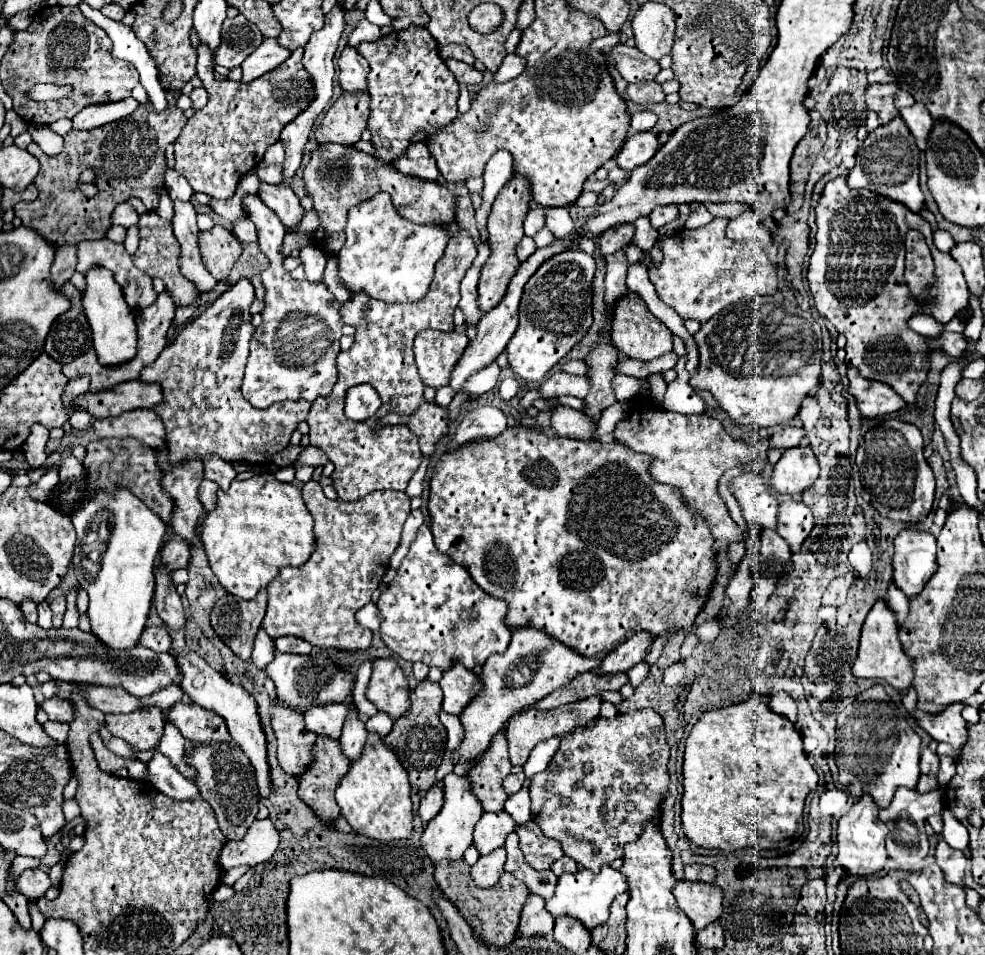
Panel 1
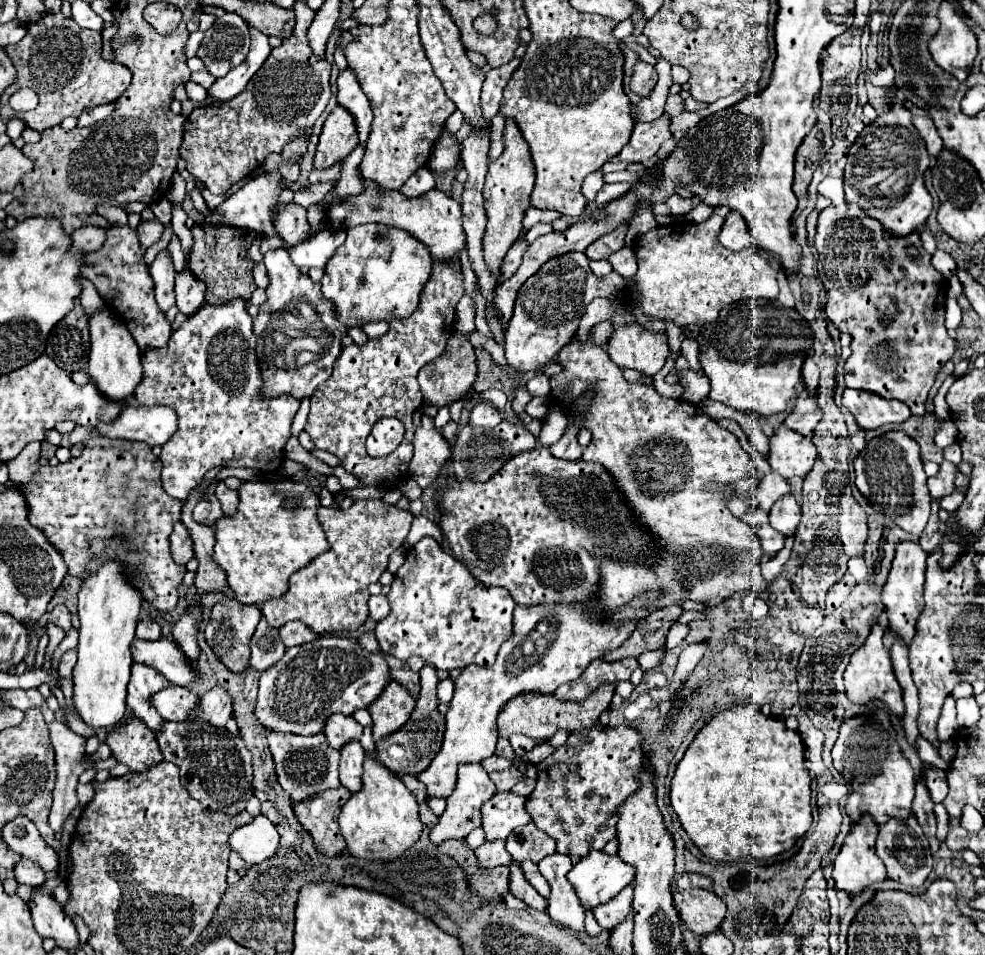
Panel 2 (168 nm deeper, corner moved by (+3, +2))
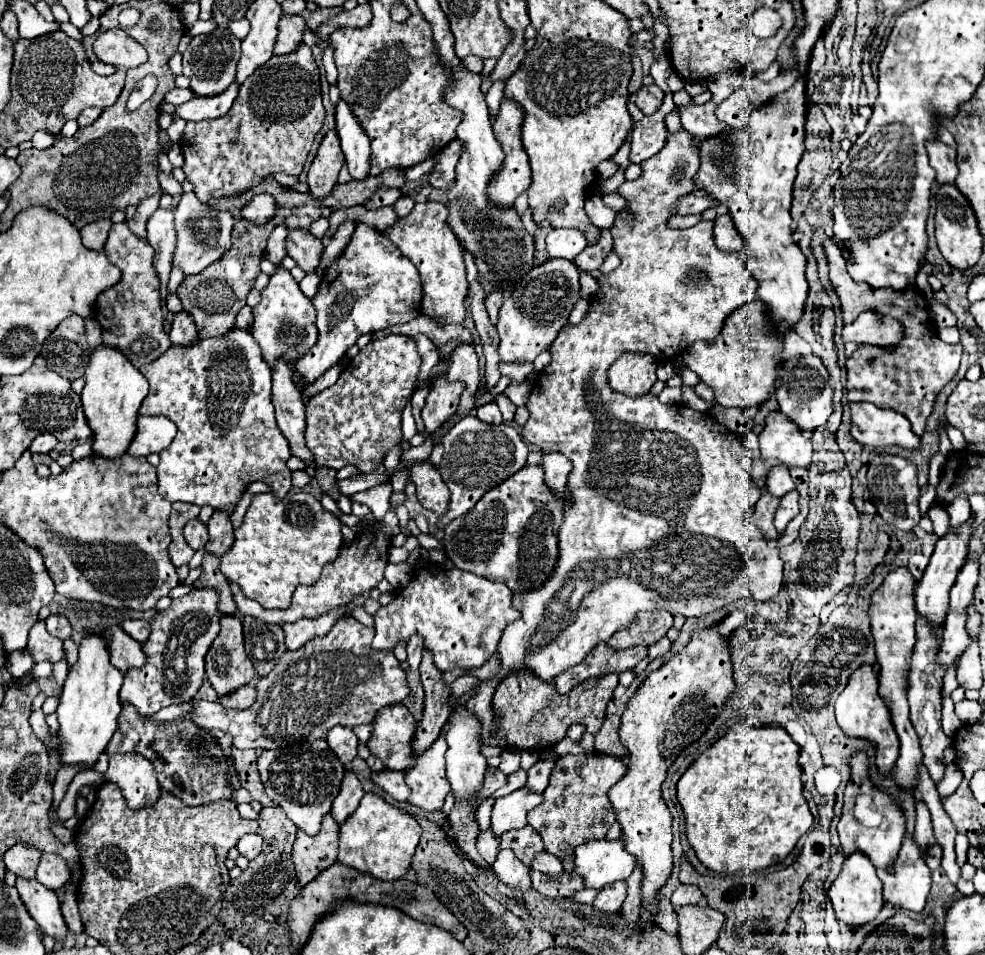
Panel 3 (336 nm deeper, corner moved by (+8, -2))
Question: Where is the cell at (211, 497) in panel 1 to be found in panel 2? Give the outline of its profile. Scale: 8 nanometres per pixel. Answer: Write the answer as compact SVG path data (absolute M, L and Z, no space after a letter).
M207 493L193 509L195 521L199 521L203 525L213 525L213 521L217 521L217 517L221 517L221 515L223 515L223 511L221 511L221 505L219 505L219 499L215 497L215 493Z

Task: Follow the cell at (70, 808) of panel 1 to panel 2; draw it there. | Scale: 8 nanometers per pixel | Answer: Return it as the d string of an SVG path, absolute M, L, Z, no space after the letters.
M79 783L76 788L76 794L79 800L79 803L82 806L85 806L91 799L93 799L94 789L90 783L81 784Z

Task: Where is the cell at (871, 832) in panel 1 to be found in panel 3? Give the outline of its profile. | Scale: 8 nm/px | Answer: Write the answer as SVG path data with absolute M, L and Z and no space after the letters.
M854 853L852 857L848 857L844 861L842 871L840 871L838 879L832 883L828 895L830 895L836 917L840 921L844 921L846 925L850 925L852 929L858 929L858 927L866 925L868 921L876 919L876 915L880 913L880 909L884 905L884 901L882 901L882 883L876 875L874 865L862 853Z

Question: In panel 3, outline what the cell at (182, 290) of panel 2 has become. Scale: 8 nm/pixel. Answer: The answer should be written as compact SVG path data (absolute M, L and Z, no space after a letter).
M186 313L174 315L174 323L170 329L170 341L176 347L188 347L198 341L196 327L192 325L192 317L188 317Z

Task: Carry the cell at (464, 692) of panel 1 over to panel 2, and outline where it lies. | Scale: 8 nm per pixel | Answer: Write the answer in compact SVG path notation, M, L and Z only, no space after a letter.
M447 677L445 681L439 683L437 687L437 697L441 703L449 703L453 699L453 693L455 693L455 681L451 677Z

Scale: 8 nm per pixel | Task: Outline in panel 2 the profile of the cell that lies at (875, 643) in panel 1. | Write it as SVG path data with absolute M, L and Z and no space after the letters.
M873 623L869 637L865 639L865 643L851 655L851 661L845 669L845 691L849 695L849 699L853 703L861 703L867 705L871 701L881 701L885 707L889 707L895 715L903 715L905 707L903 707L903 691L901 685L897 683L893 665L891 665L891 657L889 651L883 645L883 627L879 623Z

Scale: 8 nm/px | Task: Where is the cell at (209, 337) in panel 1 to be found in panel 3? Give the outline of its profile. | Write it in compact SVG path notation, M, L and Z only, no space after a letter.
M232 329L224 337L210 337L196 341L188 349L170 347L156 363L144 365L142 375L150 383L150 393L142 401L140 415L164 415L176 423L178 435L162 453L156 467L158 491L168 501L186 501L194 505L210 505L216 511L226 511L232 517L242 493L252 481L270 485L272 495L284 499L292 489L286 461L292 457L288 441L280 433L272 405L270 367L262 359L256 339L246 329Z

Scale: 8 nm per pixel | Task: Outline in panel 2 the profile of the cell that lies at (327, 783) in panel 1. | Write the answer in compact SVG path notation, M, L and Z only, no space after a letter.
M341 785L337 789L327 789L293 805L295 817L311 833L315 847L321 849L325 855L337 855L345 849L345 839L339 831L337 813L341 805L349 799L349 793L351 791Z

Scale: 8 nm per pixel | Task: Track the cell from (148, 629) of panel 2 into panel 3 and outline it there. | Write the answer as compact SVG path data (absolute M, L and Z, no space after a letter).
M128 619L128 621L122 621L120 627L122 627L132 639L136 639L136 641L140 641L140 643L144 643L144 641L150 637L150 623L144 621L144 619L134 619L134 621Z

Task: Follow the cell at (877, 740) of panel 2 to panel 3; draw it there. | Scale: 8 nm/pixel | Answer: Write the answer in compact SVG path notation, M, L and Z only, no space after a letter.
M864 753L854 755L850 767L852 767L852 779L844 789L844 807L842 807L842 817L838 821L842 853L848 857L860 851L872 861L874 867L892 873L892 861L896 859L896 853L900 851L904 839L904 817L898 805L888 795L880 793L878 787L872 785L868 775L868 757Z

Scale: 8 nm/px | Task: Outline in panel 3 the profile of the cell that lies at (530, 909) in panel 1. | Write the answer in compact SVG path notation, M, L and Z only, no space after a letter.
M502 849L498 853L496 861L492 863L492 871L510 887L530 889L530 885L532 885L530 867L524 865L520 859L516 859L512 849Z

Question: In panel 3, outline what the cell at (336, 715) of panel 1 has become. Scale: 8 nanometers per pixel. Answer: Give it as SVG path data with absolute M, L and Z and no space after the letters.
M336 727L336 729L330 729L328 737L326 737L330 749L336 753L336 757L340 761L344 761L344 765L348 765L354 757L356 757L356 751L358 751L358 737L354 735L352 729L348 727Z

